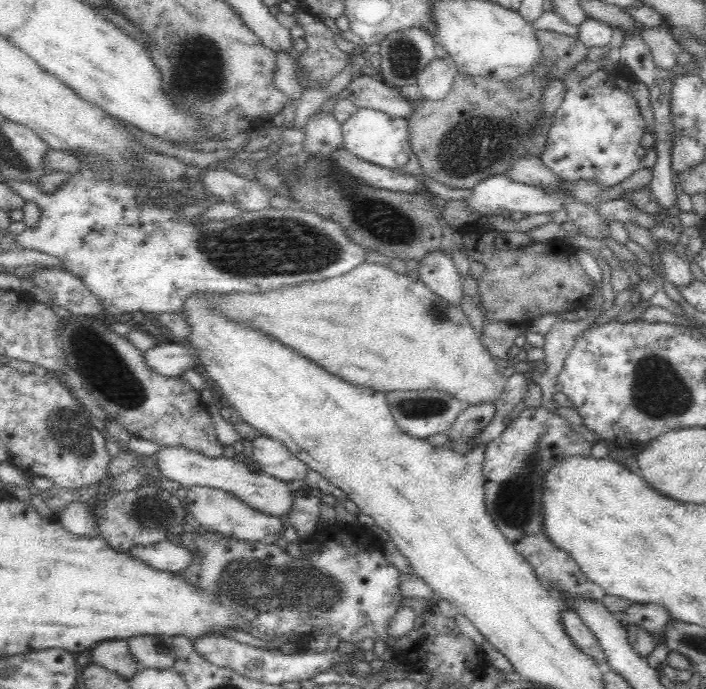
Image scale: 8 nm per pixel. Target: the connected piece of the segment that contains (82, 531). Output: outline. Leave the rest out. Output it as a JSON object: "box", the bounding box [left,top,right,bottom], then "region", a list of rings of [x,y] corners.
{"box":[57,502,97,536],"region":[[[71,502],[65,505],[63,511],[57,514],[60,523],[66,531],[75,536],[96,535],[97,524],[90,504],[84,502]]]}

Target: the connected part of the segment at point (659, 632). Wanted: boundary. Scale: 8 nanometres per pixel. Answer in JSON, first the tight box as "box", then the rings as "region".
{"box":[620,603,676,643],"region":[[[632,603],[621,612],[620,623],[625,629],[636,625],[648,632],[655,643],[665,643],[667,627],[676,620],[670,616],[670,611],[656,603]]]}

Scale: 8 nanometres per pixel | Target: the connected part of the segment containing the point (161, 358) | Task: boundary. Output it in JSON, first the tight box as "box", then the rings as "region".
{"box":[144,342,200,377],"region":[[[160,342],[160,344],[144,352],[146,363],[156,373],[164,377],[178,377],[182,372],[198,369],[200,353],[194,345],[182,346],[176,343]]]}

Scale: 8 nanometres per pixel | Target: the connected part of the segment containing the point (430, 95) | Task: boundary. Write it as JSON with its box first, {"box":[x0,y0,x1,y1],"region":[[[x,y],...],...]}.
{"box":[417,55,459,100],"region":[[[437,55],[418,76],[417,86],[423,99],[442,100],[452,89],[457,73],[459,71],[452,58]]]}

